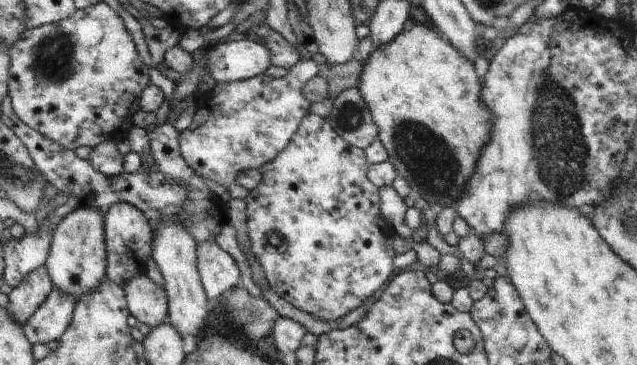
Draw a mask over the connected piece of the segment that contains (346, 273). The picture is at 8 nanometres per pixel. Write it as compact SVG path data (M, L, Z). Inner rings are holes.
M308 113L303 119L302 125L293 138L290 140L289 146L282 150L276 159L265 163L259 167L259 173L264 175L264 181L249 192L245 197L246 203L246 224L247 232L251 239L251 250L260 260L265 276L269 281L270 287L286 299L286 301L294 304L298 309L315 315L318 319L332 323L344 318L352 310L358 309L364 305L364 299L376 295L380 291L380 287L384 287L388 283L388 279L394 276L395 259L397 257L394 251L394 233L384 225L384 216L380 213L380 189L377 184L369 178L369 162L365 150L349 144L337 131L334 131L333 125L327 118L319 117L316 114Z

